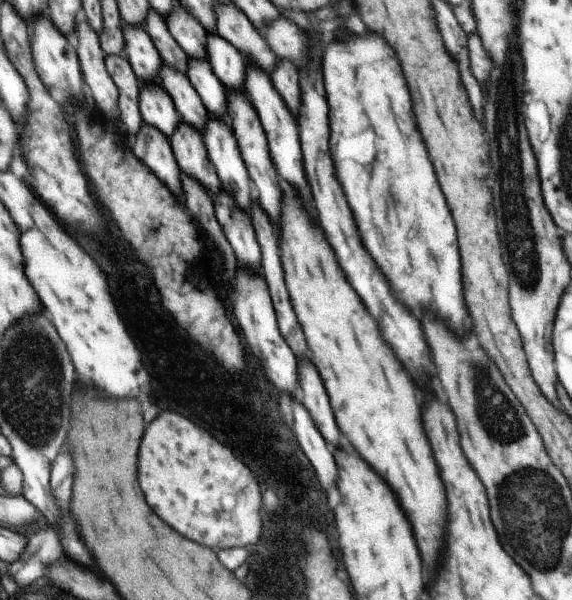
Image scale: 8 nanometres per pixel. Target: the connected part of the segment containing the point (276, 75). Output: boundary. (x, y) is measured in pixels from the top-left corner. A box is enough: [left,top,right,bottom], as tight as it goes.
[269,60,300,115]

